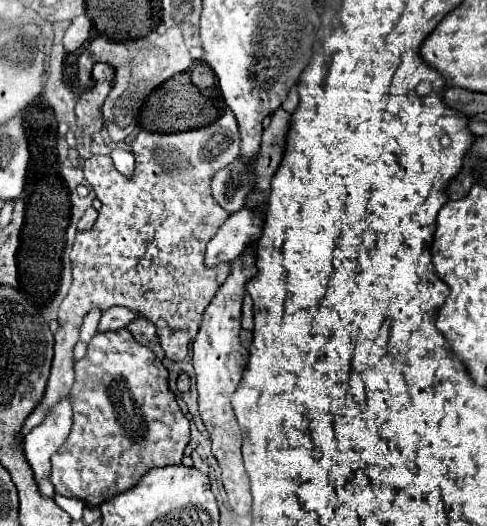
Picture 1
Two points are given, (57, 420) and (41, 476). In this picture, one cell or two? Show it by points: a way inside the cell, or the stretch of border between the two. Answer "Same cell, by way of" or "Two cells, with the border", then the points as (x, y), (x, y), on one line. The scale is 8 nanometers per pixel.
Same cell, by way of (56, 435), (39, 469)

